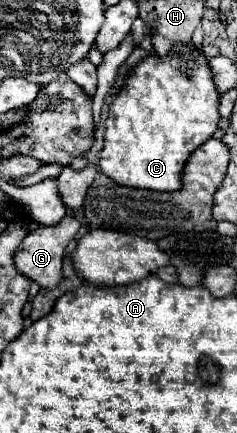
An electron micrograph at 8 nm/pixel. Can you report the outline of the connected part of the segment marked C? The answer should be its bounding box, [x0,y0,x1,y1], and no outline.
[100,43,218,191]

